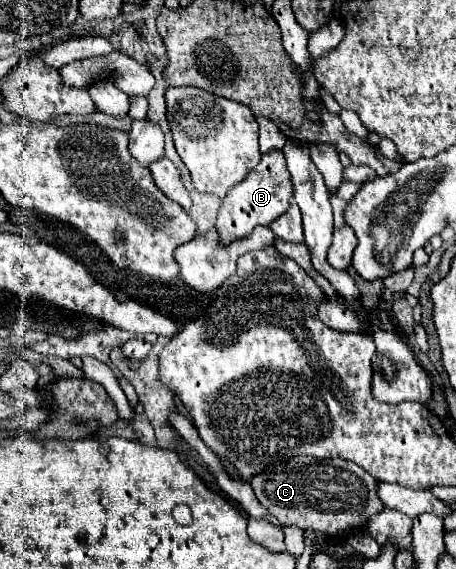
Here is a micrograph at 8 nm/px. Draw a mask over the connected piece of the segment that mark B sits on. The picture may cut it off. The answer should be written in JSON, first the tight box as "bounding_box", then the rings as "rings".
{"bounding_box":[215,151,293,243],"rings":[[[281,151],[265,153],[261,163],[241,183],[231,187],[227,197],[221,201],[215,225],[223,243],[231,243],[237,237],[249,235],[255,225],[269,225],[289,209],[291,199],[293,199],[293,183],[285,167],[285,155],[281,155]]]}

